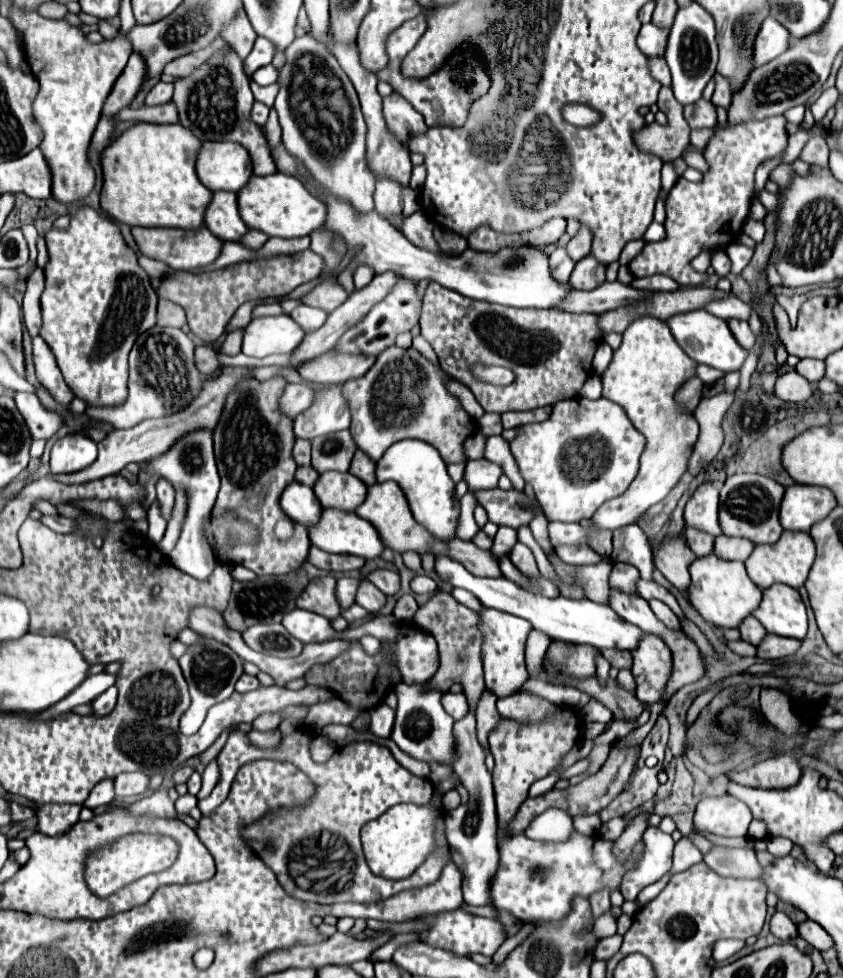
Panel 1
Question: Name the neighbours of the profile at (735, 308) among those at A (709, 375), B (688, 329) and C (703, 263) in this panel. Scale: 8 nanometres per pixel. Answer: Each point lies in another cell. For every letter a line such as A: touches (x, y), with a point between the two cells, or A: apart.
A: apart
B: touches (714, 314)
C: apart

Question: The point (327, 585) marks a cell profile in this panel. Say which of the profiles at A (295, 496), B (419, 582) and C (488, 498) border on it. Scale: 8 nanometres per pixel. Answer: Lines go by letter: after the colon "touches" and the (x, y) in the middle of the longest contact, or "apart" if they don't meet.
A: apart
B: apart
C: apart

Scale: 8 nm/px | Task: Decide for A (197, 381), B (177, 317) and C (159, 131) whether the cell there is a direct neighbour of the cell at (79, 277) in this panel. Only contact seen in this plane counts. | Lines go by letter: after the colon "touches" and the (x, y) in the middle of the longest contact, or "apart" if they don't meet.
A: touches (127, 373)
B: touches (156, 311)
C: touches (109, 217)

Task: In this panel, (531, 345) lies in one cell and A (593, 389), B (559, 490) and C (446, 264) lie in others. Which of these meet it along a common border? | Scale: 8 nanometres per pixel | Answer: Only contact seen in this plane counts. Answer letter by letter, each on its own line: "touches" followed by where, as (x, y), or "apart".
A: touches (584, 384)
B: touches (564, 400)
C: touches (488, 301)

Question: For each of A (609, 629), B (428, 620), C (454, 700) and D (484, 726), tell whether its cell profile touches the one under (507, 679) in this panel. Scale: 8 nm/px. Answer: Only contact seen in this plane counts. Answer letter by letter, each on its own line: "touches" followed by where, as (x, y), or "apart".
A: touches (511, 613)
B: touches (481, 651)
C: apart
D: touches (492, 693)

